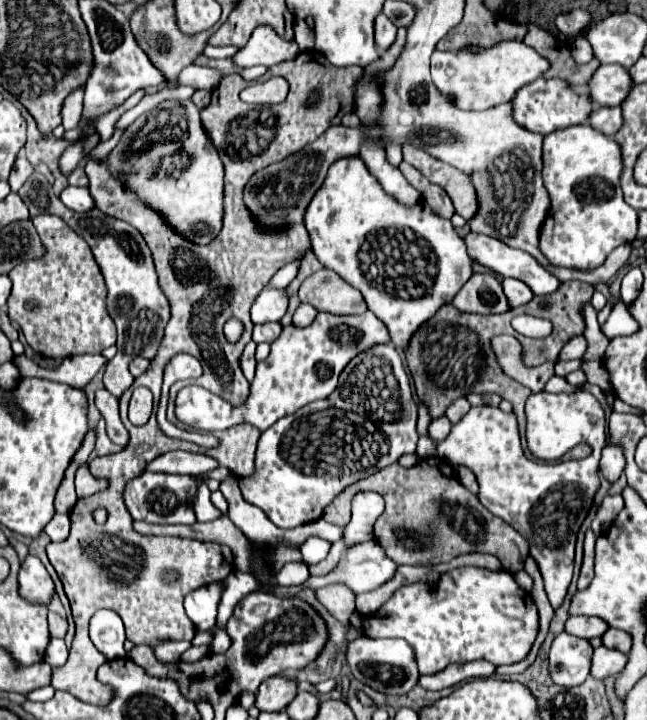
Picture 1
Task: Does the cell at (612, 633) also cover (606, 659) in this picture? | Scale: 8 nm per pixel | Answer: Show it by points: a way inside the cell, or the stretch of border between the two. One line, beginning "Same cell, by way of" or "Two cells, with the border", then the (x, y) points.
Two cells, with the border (603, 645), (605, 646), (605, 648), (618, 650), (623, 652), (623, 654), (628, 655)

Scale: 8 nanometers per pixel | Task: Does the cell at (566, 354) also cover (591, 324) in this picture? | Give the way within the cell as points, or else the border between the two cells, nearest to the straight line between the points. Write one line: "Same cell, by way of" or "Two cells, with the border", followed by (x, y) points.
Two cells, with the border (582, 359), (584, 351), (586, 350), (586, 341), (584, 341), (583, 335)

